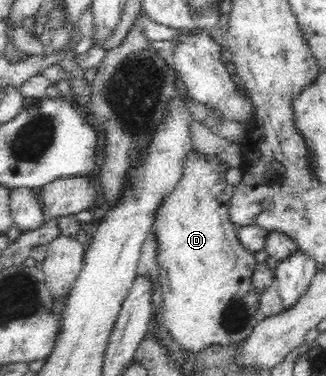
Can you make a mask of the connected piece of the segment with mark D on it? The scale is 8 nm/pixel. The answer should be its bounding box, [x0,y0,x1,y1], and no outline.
[153,149,260,354]

